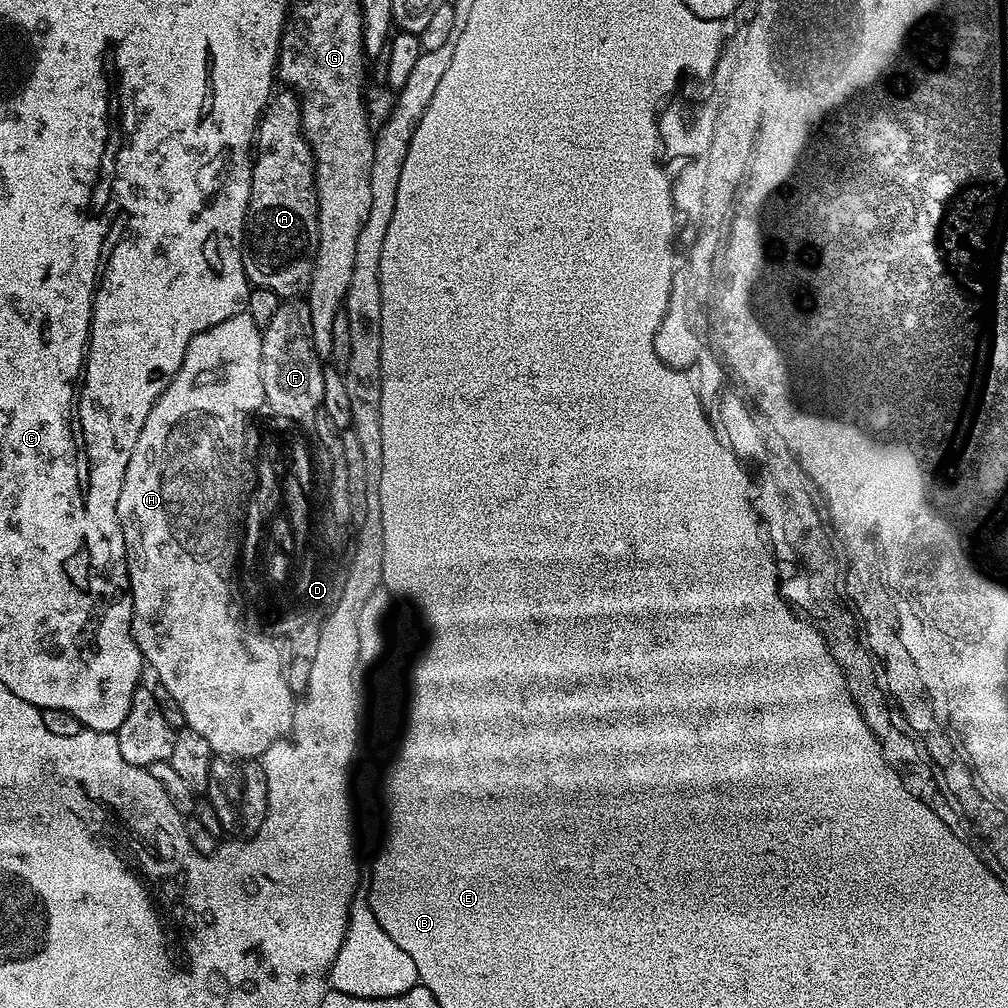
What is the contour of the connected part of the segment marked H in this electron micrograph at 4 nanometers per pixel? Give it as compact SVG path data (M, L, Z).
M247 311L239 312L237 316L231 316L226 318L226 322L218 322L218 326L210 326L206 330L202 330L194 337L192 341L186 346L186 354L182 358L182 366L178 370L178 374L174 374L174 378L170 382L170 386L166 386L166 390L154 403L152 403L152 409L150 414L146 418L146 422L142 426L142 434L138 434L138 442L134 442L134 450L130 454L130 462L126 466L126 474L124 475L124 481L122 482L122 490L118 494L118 506L116 507L116 513L118 514L118 522L122 526L122 538L124 539L124 545L126 546L126 558L128 559L128 581L132 587L132 637L136 639L136 645L140 648L140 653L143 654L146 661L147 667L152 668L156 671L156 676L160 679L160 684L165 688L166 691L172 695L174 703L180 707L180 712L184 715L184 724L189 729L197 732L198 735L206 738L209 745L211 746L213 753L220 758L231 758L233 761L255 761L260 758L264 751L271 746L275 740L283 741L285 737L293 731L292 728L292 688L288 683L290 682L288 676L280 675L279 665L274 661L271 655L271 649L266 647L265 644L259 643L260 653L251 654L248 652L248 643L242 642L242 635L240 629L237 628L236 621L231 621L229 618L233 616L232 606L234 605L228 598L226 598L226 556L224 560L220 558L220 550L222 550L222 544L220 542L220 476L228 476L228 466L232 466L232 458L236 452L242 452L244 450L244 443L242 438L248 428L244 423L244 415L249 409L255 408L256 404L260 403L260 375L262 375L262 328L254 322L254 318L250 318Z

